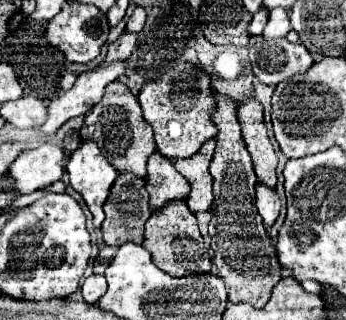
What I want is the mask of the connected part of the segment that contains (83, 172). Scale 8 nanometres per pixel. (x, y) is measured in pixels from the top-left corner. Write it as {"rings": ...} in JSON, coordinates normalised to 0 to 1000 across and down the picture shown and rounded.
{"rings":[[[243,438],[231,463],[202,481],[191,531],[202,550],[202,581],[243,619],[272,675],[272,706],[289,713],[301,688],[295,638],[341,550],[335,525],[301,500],[301,481],[277,463],[272,438]]]}

